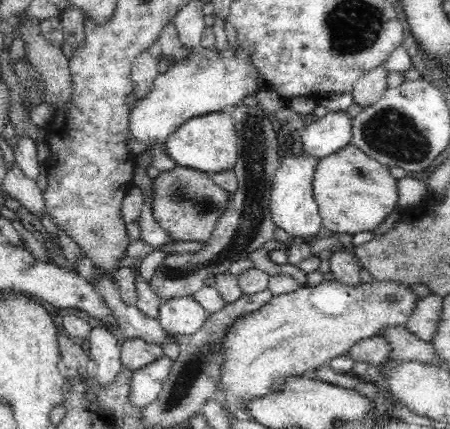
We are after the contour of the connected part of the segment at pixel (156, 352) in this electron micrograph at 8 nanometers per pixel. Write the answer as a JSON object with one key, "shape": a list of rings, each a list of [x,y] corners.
{"shape":[[[127,338],[120,350],[122,366],[132,372],[159,360],[162,355],[161,345],[147,344],[145,340],[140,338]]]}

